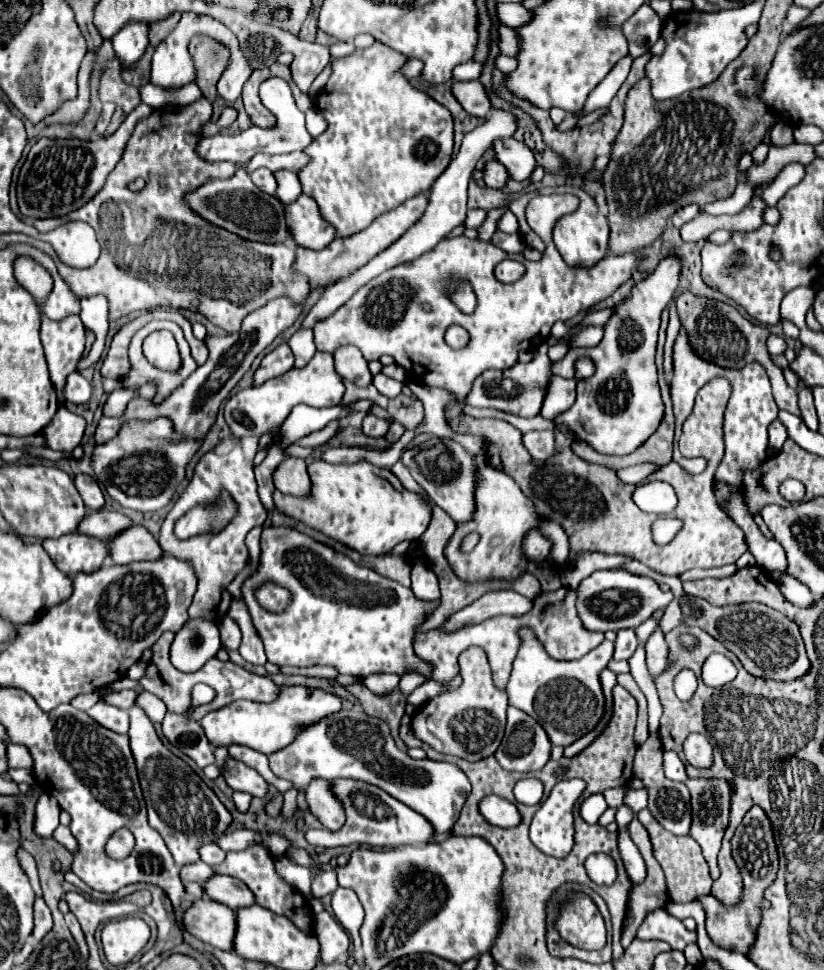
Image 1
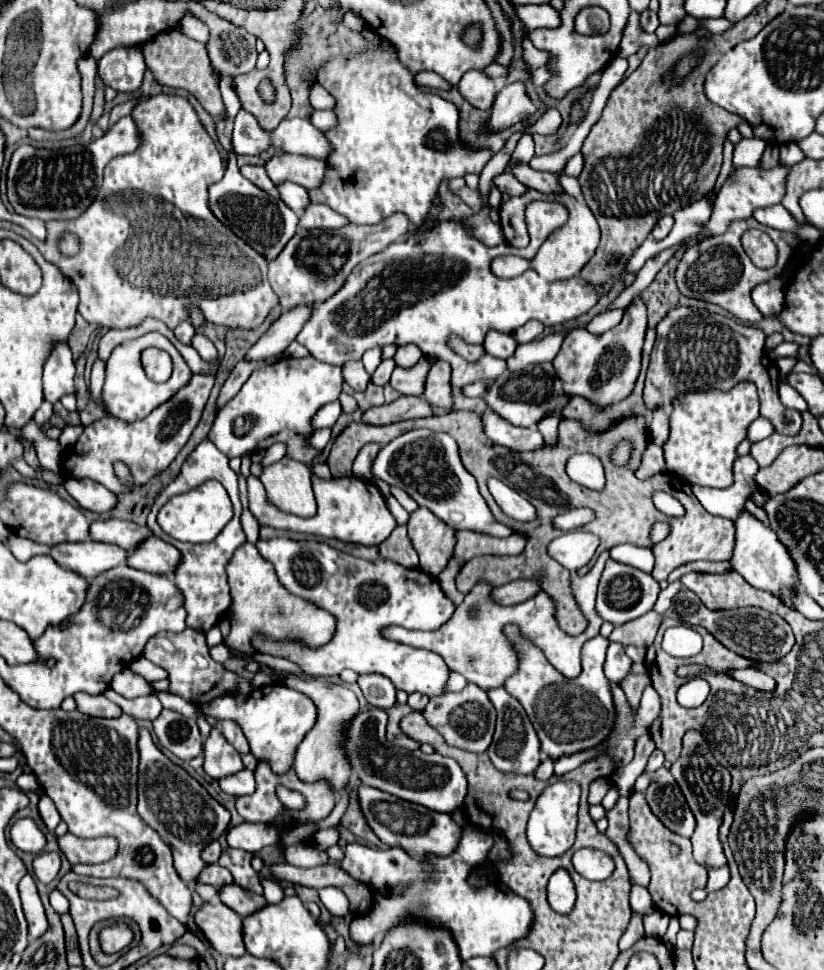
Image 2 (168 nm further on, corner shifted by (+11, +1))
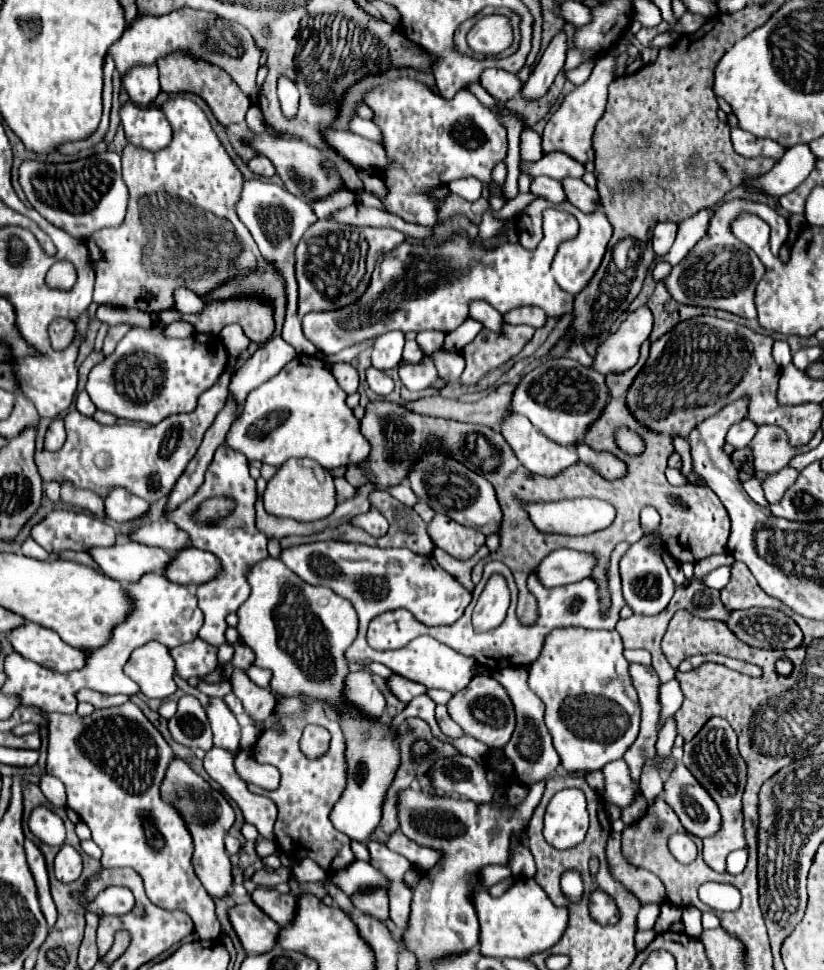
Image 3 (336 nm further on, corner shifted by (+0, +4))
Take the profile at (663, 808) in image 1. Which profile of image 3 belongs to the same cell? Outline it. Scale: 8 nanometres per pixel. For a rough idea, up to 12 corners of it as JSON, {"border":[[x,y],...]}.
{"border":[[682,763],[664,785],[664,801],[688,833],[720,831],[720,809]]}

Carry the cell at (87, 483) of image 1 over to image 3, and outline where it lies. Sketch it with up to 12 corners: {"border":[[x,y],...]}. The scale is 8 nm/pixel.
{"border":[[120,489],[104,499],[108,519],[134,521],[150,509],[144,499]]}

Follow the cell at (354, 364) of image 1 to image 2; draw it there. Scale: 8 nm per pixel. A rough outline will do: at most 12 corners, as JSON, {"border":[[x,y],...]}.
{"border":[[345,362],[343,380],[357,392],[369,384],[363,362]]}

